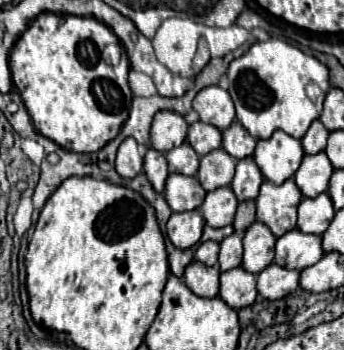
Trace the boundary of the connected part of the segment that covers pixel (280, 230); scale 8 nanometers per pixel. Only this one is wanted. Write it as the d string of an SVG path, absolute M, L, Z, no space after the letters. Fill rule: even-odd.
M289 177L283 185L275 185L271 181L263 181L257 203L257 221L265 223L275 237L295 229L295 213L301 201L301 191L295 185L295 179Z

